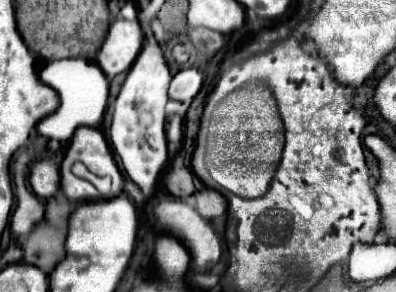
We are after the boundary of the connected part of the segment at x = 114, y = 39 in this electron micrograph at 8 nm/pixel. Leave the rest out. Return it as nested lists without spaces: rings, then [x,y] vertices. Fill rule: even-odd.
[[[117,18],[111,24],[105,44],[97,54],[99,68],[107,78],[115,78],[117,74],[127,72],[133,66],[137,54],[143,48],[143,38],[145,36],[137,20],[131,22],[125,18]]]

